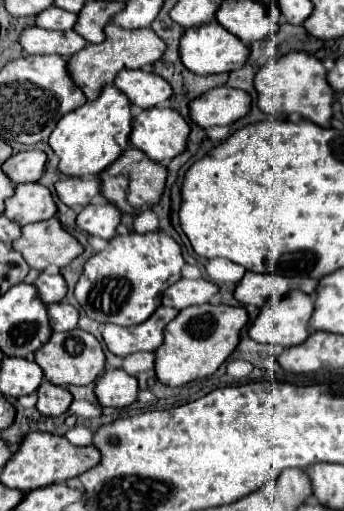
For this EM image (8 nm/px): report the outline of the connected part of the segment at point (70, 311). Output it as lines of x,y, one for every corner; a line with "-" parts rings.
58,302
48,306
48,318
54,332
68,332
78,324
78,310
68,302

